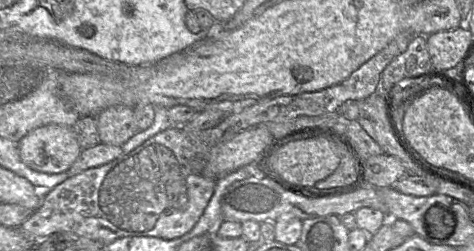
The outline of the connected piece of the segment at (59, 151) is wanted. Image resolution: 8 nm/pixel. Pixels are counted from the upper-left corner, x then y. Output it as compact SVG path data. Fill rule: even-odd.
M48 124L37 127L18 141L20 158L42 173L68 171L82 151L72 127Z

